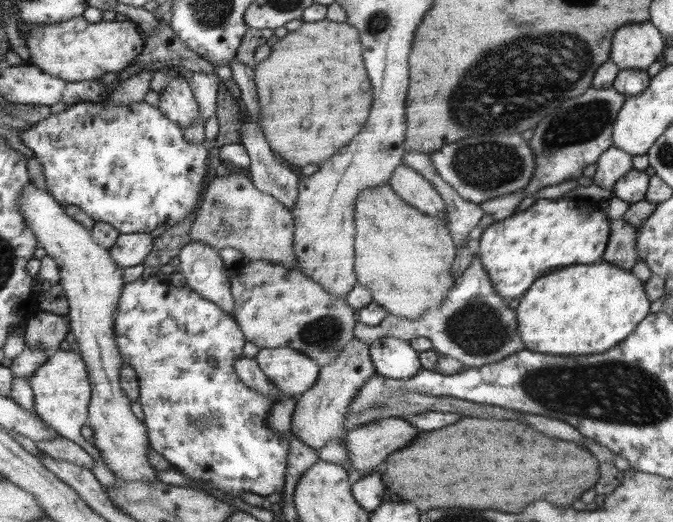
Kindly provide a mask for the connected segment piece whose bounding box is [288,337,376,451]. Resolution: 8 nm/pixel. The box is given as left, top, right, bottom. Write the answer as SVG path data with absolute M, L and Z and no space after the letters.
M354 337L346 343L338 360L324 365L324 368L320 370L320 378L314 383L314 386L296 397L296 407L288 419L291 422L290 431L299 440L302 440L302 443L319 451L322 446L326 446L332 440L337 440L347 434L345 419L350 412L350 402L354 400L354 396L358 396L362 384L368 378L372 378L376 372L368 346L368 343Z

